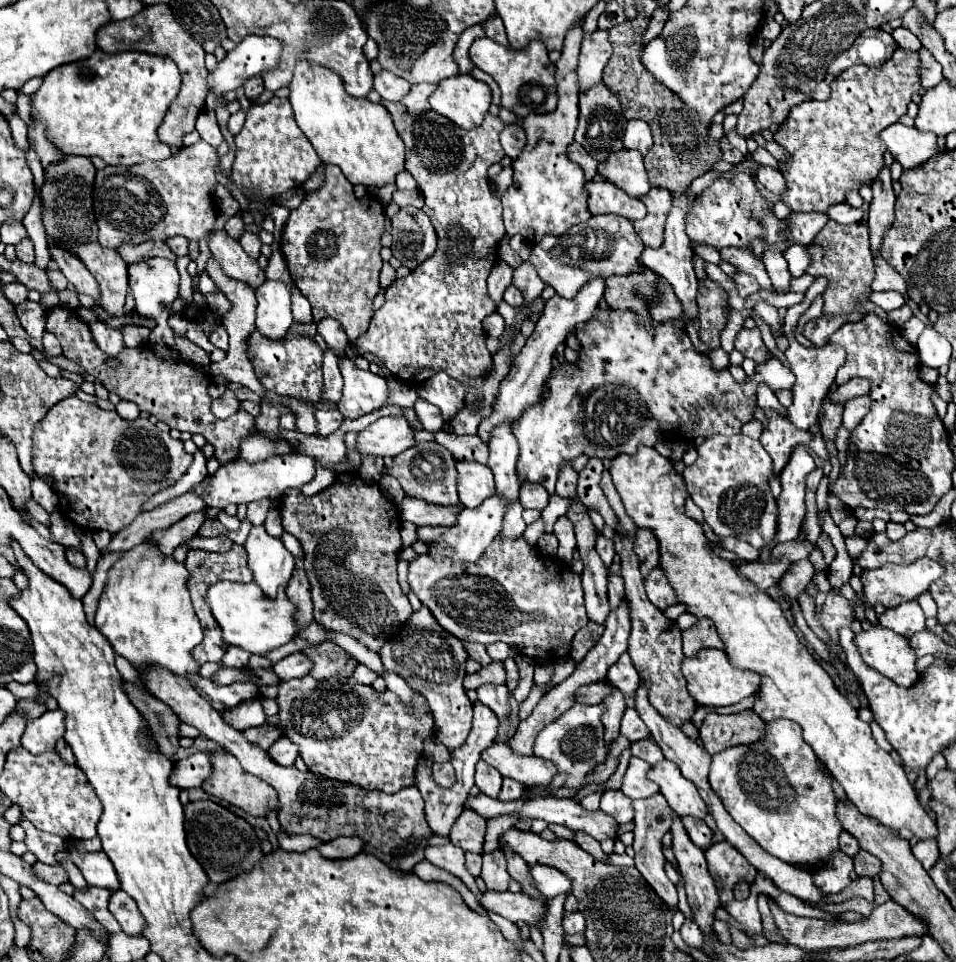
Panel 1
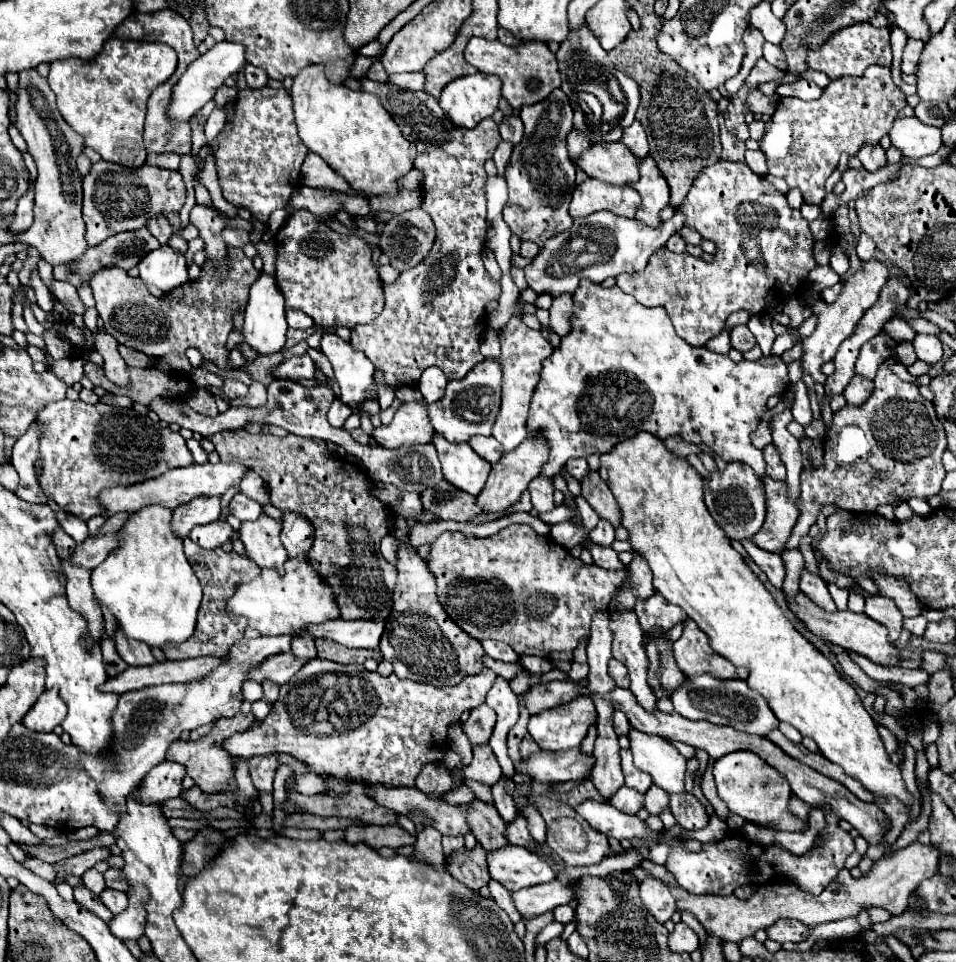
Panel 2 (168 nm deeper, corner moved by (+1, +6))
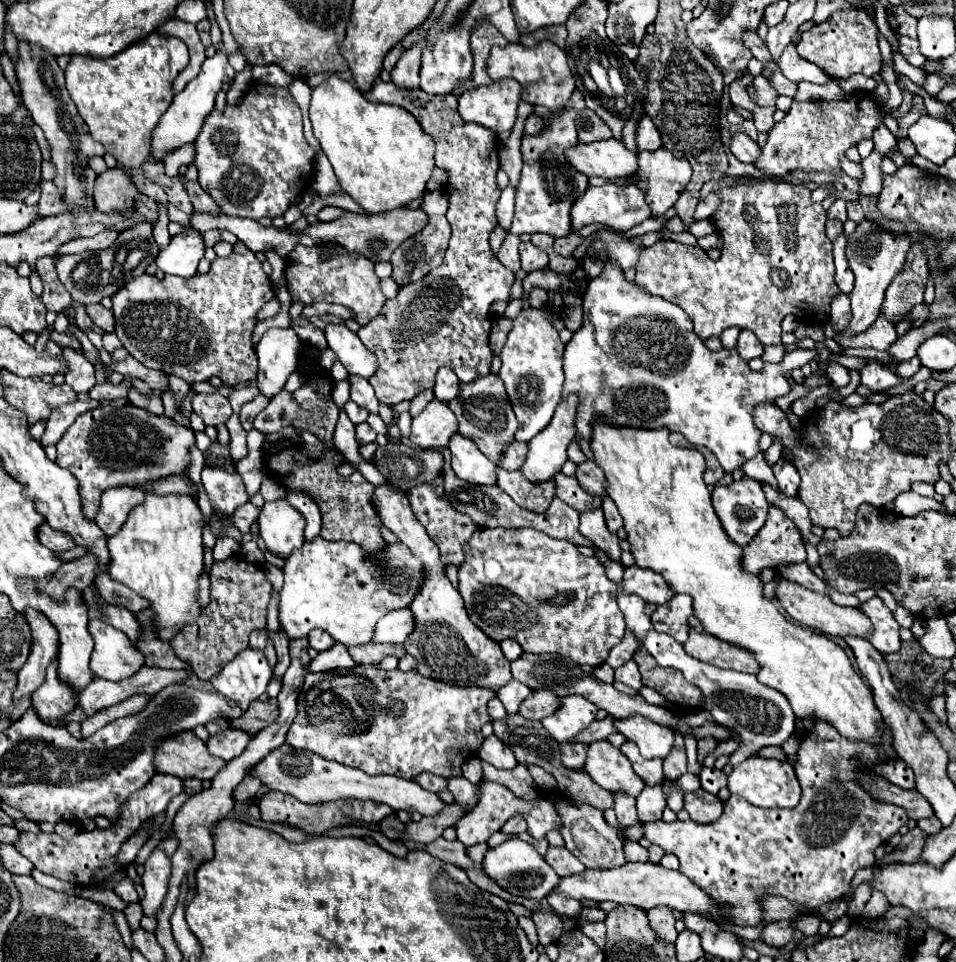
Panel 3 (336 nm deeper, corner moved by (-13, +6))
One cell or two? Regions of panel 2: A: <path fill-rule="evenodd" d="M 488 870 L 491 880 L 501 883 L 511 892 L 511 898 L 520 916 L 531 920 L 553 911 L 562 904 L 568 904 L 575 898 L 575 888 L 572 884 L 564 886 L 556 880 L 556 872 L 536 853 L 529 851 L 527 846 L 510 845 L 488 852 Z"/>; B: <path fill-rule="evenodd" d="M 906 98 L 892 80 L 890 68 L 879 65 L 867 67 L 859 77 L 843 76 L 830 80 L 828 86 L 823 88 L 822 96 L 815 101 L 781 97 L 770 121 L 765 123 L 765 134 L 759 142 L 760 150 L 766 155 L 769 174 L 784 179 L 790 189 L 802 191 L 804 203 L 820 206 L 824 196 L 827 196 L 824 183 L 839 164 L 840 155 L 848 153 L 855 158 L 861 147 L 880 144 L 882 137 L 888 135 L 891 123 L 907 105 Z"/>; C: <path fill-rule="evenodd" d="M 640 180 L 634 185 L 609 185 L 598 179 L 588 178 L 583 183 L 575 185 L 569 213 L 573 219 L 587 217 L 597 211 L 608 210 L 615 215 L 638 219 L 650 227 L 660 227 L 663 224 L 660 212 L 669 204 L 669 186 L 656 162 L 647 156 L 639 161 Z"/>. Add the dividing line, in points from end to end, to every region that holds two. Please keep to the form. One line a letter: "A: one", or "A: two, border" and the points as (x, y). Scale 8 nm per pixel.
A: two, border (555, 880), (524, 886), (511, 892)
B: one
C: two, border (632, 186), (640, 198), (640, 205), (635, 212), (635, 217)

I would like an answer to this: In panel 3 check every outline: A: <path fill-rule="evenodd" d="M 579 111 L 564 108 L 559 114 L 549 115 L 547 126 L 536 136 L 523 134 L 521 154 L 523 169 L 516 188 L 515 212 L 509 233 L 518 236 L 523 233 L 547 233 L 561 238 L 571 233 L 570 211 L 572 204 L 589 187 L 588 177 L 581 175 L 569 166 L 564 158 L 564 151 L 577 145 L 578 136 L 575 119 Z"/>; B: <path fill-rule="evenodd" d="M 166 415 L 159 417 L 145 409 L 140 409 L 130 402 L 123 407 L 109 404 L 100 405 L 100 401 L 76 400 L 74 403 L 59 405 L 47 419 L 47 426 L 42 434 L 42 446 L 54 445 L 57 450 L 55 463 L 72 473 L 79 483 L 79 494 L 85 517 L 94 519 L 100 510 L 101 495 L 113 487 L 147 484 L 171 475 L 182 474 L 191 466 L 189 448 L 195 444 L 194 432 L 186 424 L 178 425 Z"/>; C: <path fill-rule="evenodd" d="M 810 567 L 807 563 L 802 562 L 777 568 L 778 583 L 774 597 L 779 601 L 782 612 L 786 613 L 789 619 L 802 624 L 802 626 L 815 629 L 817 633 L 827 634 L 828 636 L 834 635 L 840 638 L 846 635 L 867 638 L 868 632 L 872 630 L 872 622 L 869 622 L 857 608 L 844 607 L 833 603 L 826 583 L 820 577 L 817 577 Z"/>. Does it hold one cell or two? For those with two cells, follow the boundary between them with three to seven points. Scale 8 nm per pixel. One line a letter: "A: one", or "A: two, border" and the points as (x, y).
A: one
B: two, border (101, 406), (84, 411), (65, 430), (55, 445)
C: two, border (778, 573), (804, 586), (829, 597)

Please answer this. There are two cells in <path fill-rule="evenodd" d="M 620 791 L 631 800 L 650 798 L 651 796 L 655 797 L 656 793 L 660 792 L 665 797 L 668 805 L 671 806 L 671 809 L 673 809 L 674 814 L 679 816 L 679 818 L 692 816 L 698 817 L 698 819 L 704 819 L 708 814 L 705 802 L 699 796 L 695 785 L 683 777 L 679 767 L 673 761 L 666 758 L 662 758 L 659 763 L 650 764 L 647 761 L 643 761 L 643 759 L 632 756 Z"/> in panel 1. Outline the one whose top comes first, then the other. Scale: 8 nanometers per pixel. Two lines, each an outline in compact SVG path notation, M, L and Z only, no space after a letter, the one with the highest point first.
M632 756L629 761L623 785L621 790L631 800L650 798L659 793L659 785L649 780L647 772L649 772L650 763Z
M662 758L659 763L650 764L647 777L659 785L660 793L679 818L692 816L704 819L708 814L705 802L699 796L697 788L683 777L679 767L673 761Z

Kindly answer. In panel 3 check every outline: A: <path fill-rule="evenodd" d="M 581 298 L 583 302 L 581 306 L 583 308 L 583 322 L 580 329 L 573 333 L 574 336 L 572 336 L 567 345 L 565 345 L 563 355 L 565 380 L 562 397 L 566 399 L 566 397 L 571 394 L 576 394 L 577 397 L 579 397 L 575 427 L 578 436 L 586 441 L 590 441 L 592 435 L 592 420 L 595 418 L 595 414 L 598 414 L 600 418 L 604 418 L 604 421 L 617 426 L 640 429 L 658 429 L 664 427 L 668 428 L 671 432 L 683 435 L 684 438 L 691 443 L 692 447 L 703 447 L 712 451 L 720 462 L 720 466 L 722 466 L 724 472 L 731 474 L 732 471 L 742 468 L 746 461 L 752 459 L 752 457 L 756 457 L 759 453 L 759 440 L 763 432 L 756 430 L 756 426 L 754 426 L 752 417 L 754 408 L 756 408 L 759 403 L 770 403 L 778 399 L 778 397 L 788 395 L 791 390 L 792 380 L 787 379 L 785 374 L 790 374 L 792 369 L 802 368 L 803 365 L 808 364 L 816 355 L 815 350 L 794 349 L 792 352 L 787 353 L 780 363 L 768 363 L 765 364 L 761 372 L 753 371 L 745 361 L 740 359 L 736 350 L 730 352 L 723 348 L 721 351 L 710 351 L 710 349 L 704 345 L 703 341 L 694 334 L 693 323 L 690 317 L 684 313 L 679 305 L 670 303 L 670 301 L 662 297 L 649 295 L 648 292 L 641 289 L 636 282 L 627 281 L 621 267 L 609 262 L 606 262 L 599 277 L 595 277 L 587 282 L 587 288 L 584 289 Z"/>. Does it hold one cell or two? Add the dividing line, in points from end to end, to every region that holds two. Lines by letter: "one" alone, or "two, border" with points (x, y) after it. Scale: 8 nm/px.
A: one

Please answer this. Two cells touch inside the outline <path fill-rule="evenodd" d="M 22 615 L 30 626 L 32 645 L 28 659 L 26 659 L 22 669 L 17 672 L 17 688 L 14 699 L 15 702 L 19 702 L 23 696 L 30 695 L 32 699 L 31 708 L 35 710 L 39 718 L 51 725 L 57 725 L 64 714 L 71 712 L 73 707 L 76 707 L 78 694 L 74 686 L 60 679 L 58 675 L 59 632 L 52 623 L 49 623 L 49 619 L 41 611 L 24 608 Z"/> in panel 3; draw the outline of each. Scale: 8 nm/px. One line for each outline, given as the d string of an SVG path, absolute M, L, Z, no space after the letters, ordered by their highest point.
M24 608L22 615L26 618L32 634L32 645L28 659L17 672L15 702L23 696L32 696L41 683L44 683L46 668L57 658L59 650L59 632L41 611Z
M54 658L46 668L44 683L31 696L31 708L51 725L59 724L60 718L76 707L78 694L74 686L60 679L57 670L58 661Z

